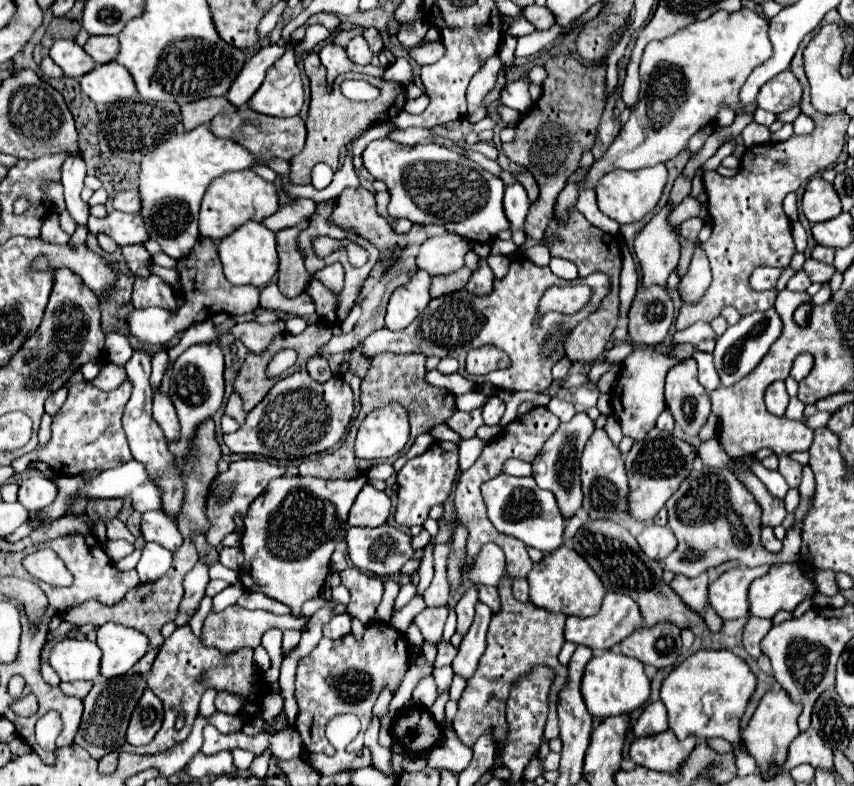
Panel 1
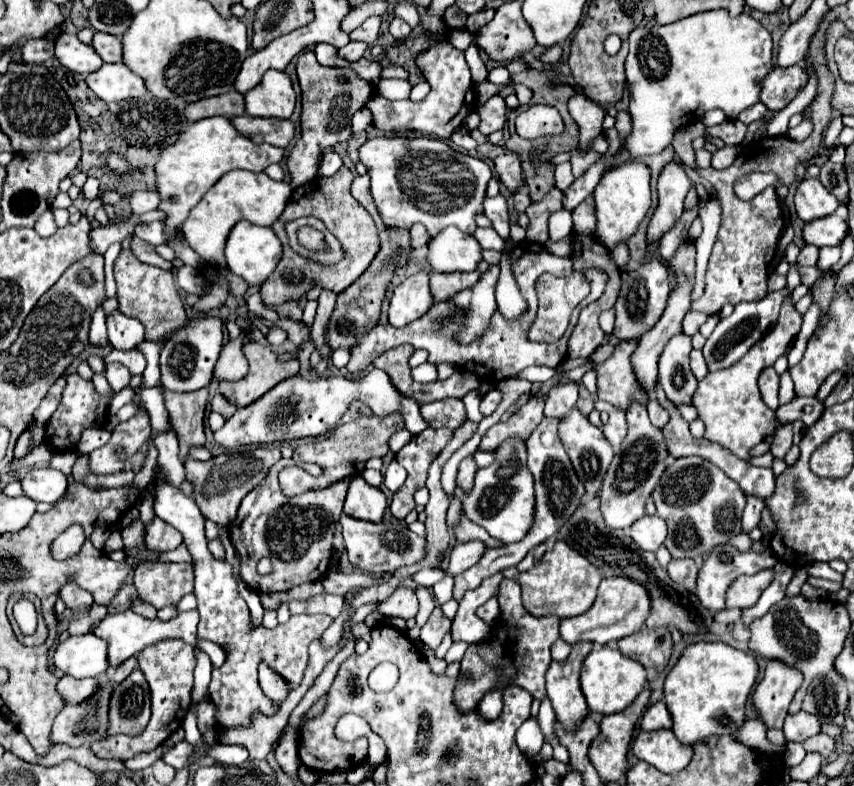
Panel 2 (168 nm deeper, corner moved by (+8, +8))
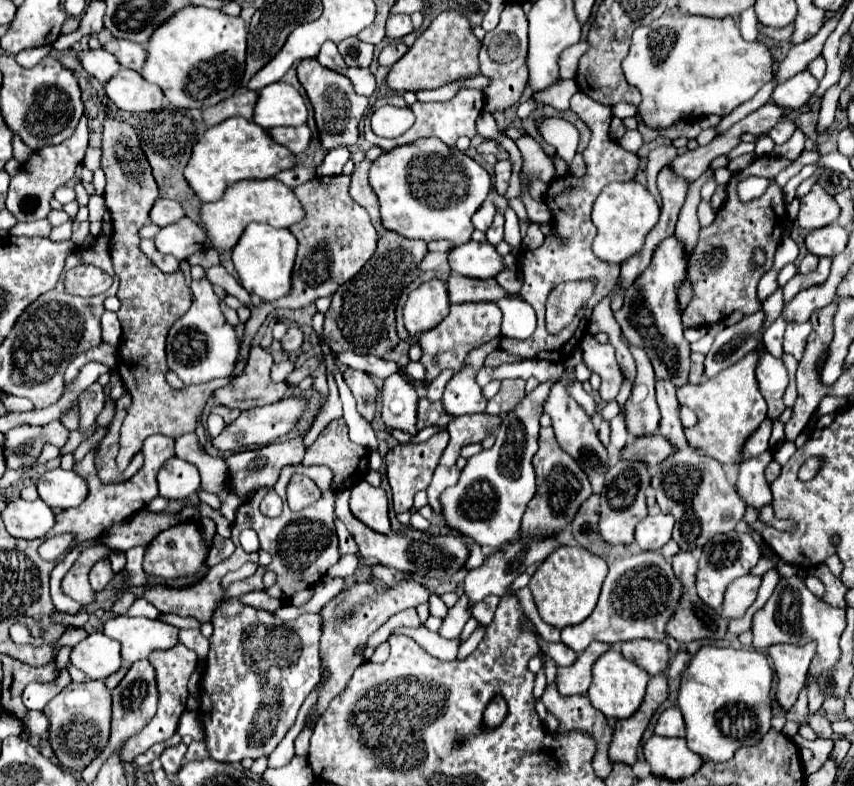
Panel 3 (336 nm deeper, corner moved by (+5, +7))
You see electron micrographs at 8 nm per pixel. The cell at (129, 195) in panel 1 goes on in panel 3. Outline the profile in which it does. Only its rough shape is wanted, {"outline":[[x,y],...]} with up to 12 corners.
{"outline":[[158,199],[150,221],[158,227],[176,223],[186,213],[174,199]]}

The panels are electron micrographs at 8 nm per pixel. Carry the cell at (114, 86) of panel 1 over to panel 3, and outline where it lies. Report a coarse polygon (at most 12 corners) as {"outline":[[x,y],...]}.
{"outline":[[132,69],[106,83],[124,111],[156,111],[166,99],[158,85]]}

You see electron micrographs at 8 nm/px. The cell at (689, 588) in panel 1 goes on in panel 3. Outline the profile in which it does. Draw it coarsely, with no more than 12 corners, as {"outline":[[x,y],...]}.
{"outline":[[690,551],[672,557],[672,567],[682,585],[694,587],[698,561]]}

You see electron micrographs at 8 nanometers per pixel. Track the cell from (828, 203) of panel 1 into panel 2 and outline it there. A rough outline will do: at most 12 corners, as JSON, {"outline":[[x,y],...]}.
{"outline":[[805,178],[795,192],[803,222],[835,212],[837,198],[817,178]]}

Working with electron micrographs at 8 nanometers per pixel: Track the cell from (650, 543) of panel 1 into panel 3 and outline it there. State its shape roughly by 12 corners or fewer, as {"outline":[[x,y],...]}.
{"outline":[[648,515],[636,527],[636,543],[658,551],[672,539],[674,517]]}

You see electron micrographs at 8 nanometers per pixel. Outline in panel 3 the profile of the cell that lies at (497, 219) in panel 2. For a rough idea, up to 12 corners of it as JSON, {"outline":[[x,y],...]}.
{"outline":[[496,213],[494,223],[486,231],[490,245],[504,239],[504,215]]}

